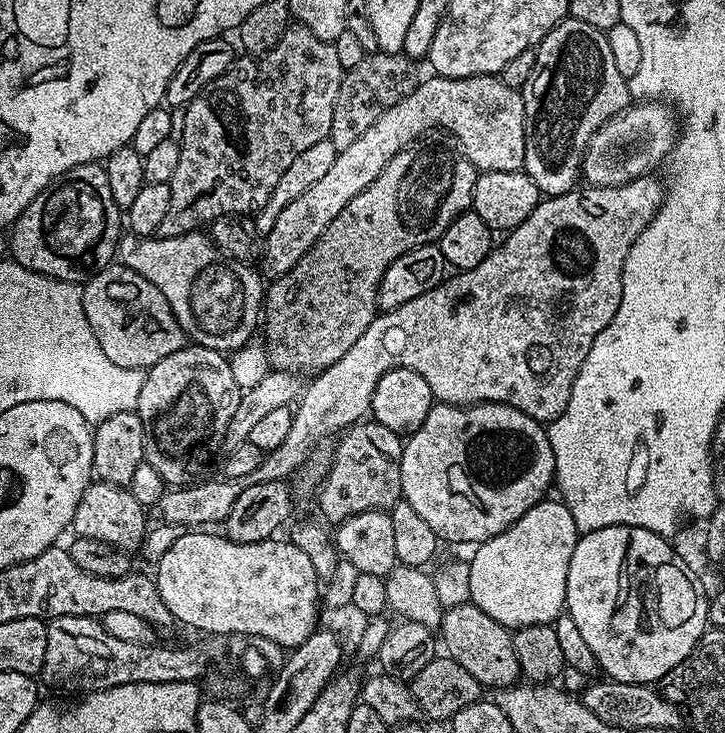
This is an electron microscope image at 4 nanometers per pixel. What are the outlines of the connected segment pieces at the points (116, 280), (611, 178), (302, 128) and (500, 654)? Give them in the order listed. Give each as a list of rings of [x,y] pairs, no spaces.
[[[113,262],[87,281],[83,290],[86,322],[90,322],[90,330],[94,330],[106,358],[117,366],[147,370],[162,362],[166,354],[184,347],[186,337],[178,318],[174,318],[174,310],[170,310],[170,302],[142,274]]]
[[[632,102],[618,115],[610,117],[592,135],[588,149],[584,151],[583,179],[594,188],[613,188],[629,184],[630,181],[637,180],[639,176],[649,175],[655,164],[663,165],[678,135],[678,124],[677,121],[676,124],[672,121],[671,111],[673,112],[673,109],[664,102]]]
[[[290,26],[282,34],[276,48],[270,49],[265,56],[250,56],[247,54],[233,59],[232,66],[213,80],[207,89],[195,96],[190,103],[183,109],[184,125],[178,128],[178,143],[180,145],[180,157],[178,166],[174,169],[174,178],[168,185],[170,186],[170,210],[166,210],[166,218],[162,218],[162,226],[159,235],[161,236],[181,236],[187,232],[194,232],[211,225],[212,221],[220,216],[234,216],[237,214],[255,214],[259,212],[266,202],[270,202],[270,194],[274,194],[274,186],[278,186],[278,178],[286,174],[286,169],[298,154],[308,147],[314,146],[314,142],[322,142],[328,139],[330,134],[330,122],[334,118],[334,102],[338,98],[340,83],[344,77],[346,69],[342,62],[338,62],[338,50],[335,43],[331,40],[323,40],[310,30],[301,26]]]
[[[465,602],[449,607],[440,623],[438,636],[449,658],[458,662],[458,666],[470,670],[470,674],[474,674],[485,689],[511,688],[521,679],[512,632],[494,622],[494,618],[490,618],[490,614],[483,612],[477,604]]]

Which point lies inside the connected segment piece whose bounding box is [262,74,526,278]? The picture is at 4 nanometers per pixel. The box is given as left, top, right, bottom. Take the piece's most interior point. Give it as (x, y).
(486, 117)

